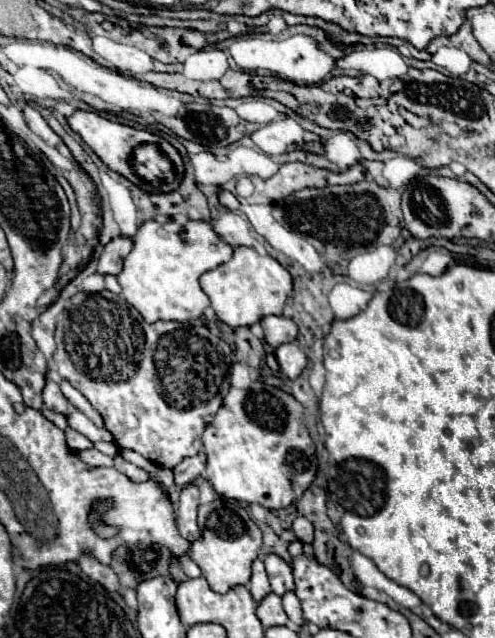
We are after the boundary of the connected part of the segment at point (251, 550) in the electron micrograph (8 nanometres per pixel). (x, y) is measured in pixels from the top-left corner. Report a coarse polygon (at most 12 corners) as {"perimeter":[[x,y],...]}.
{"perimeter":[[222,499],[200,505],[188,555],[216,593],[248,585],[262,531]]}

